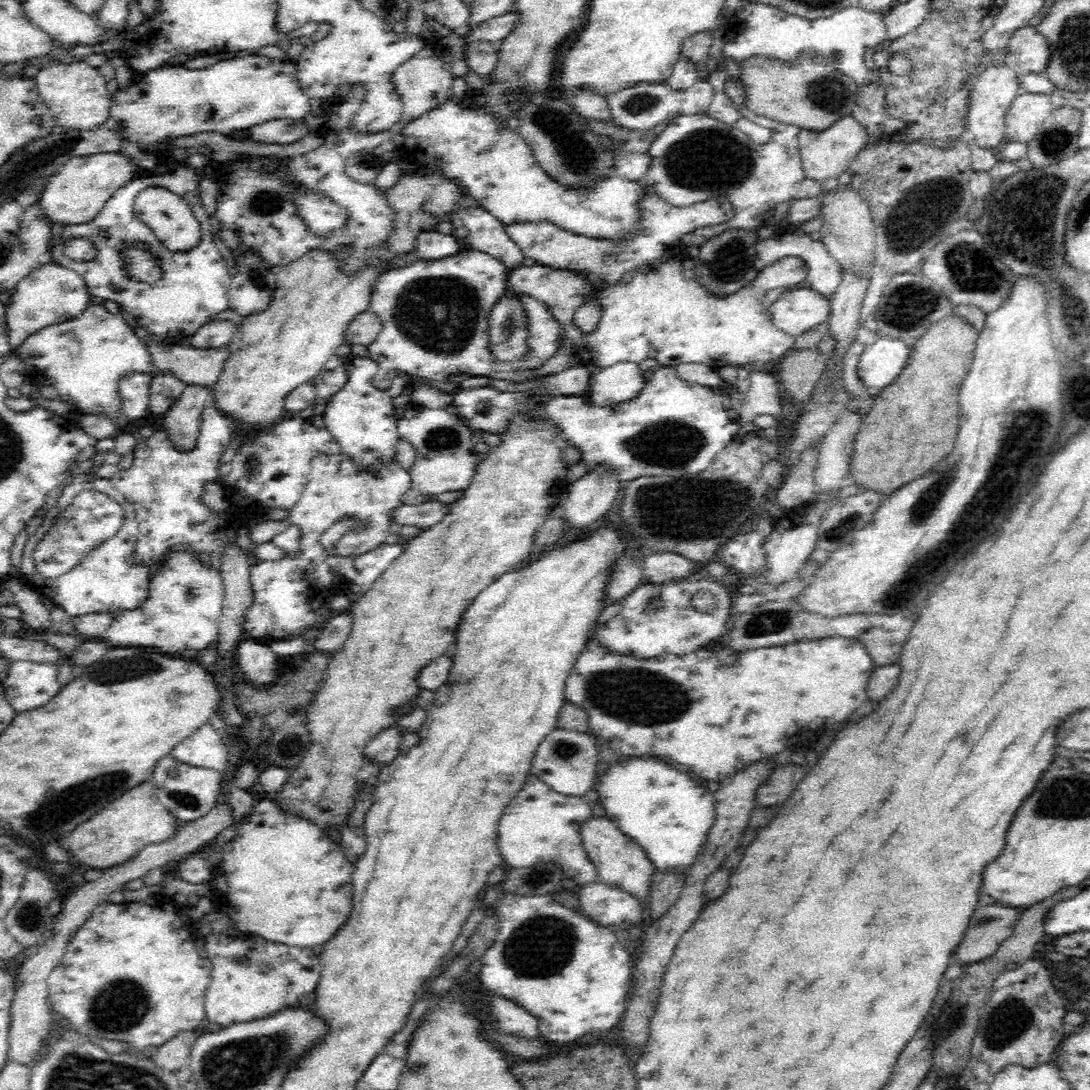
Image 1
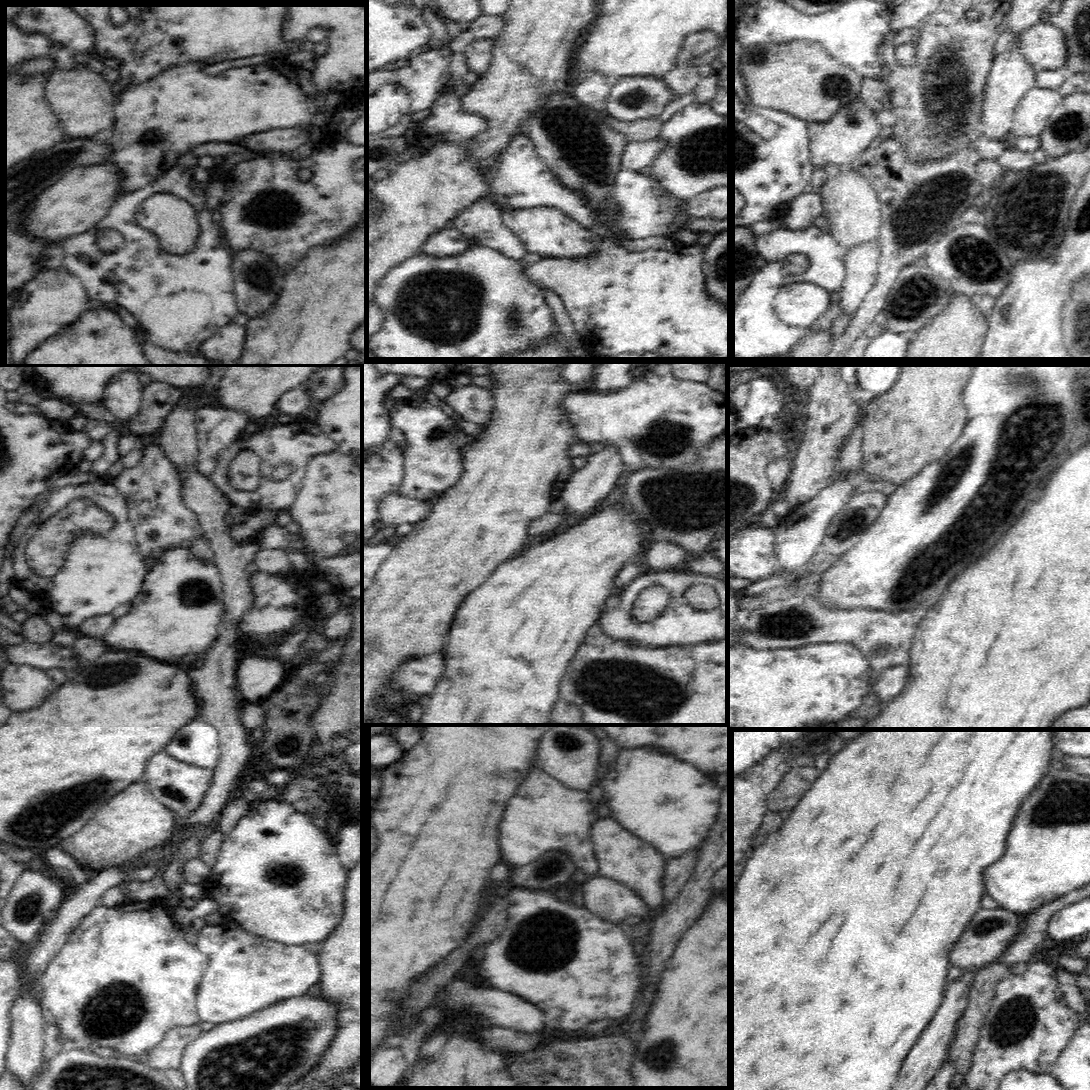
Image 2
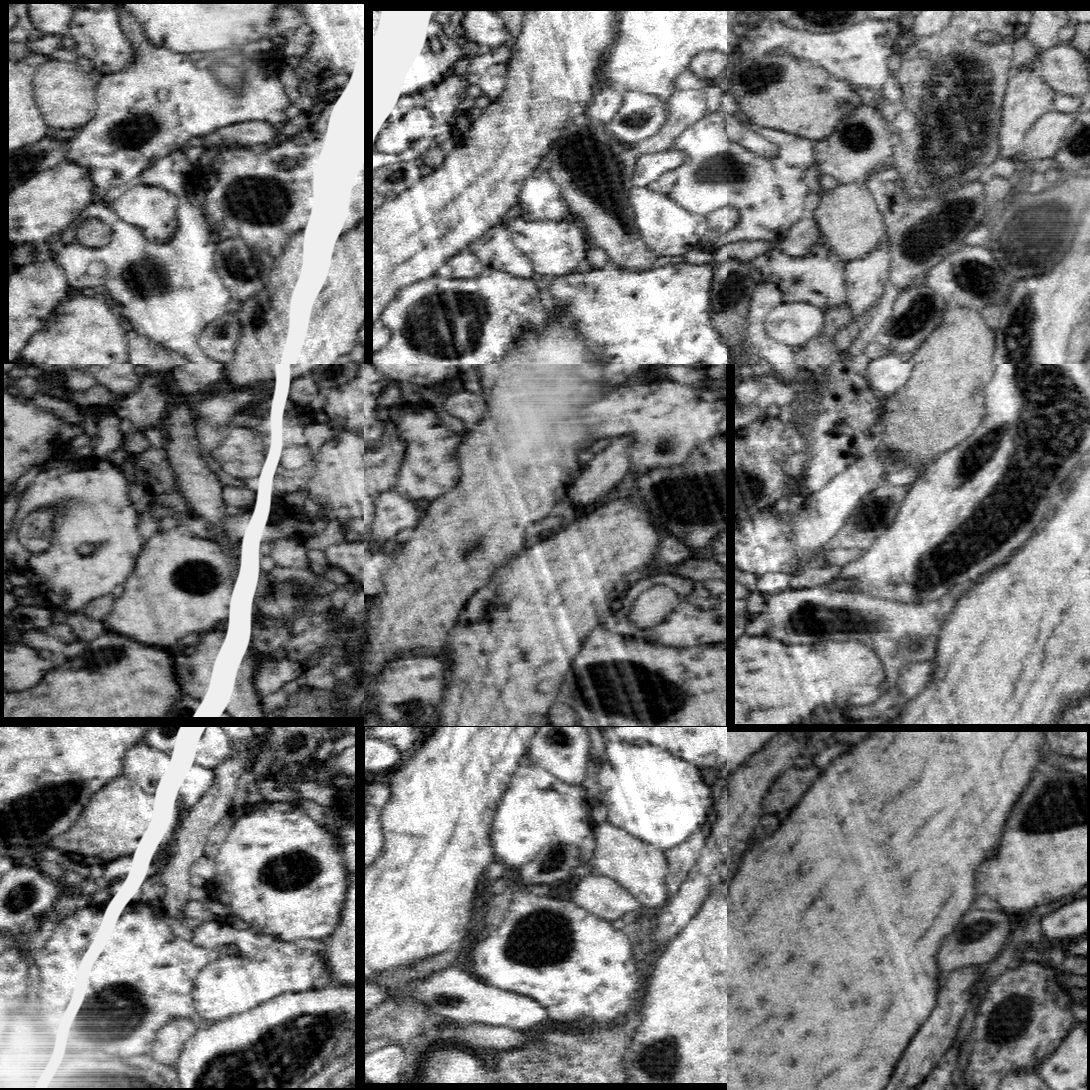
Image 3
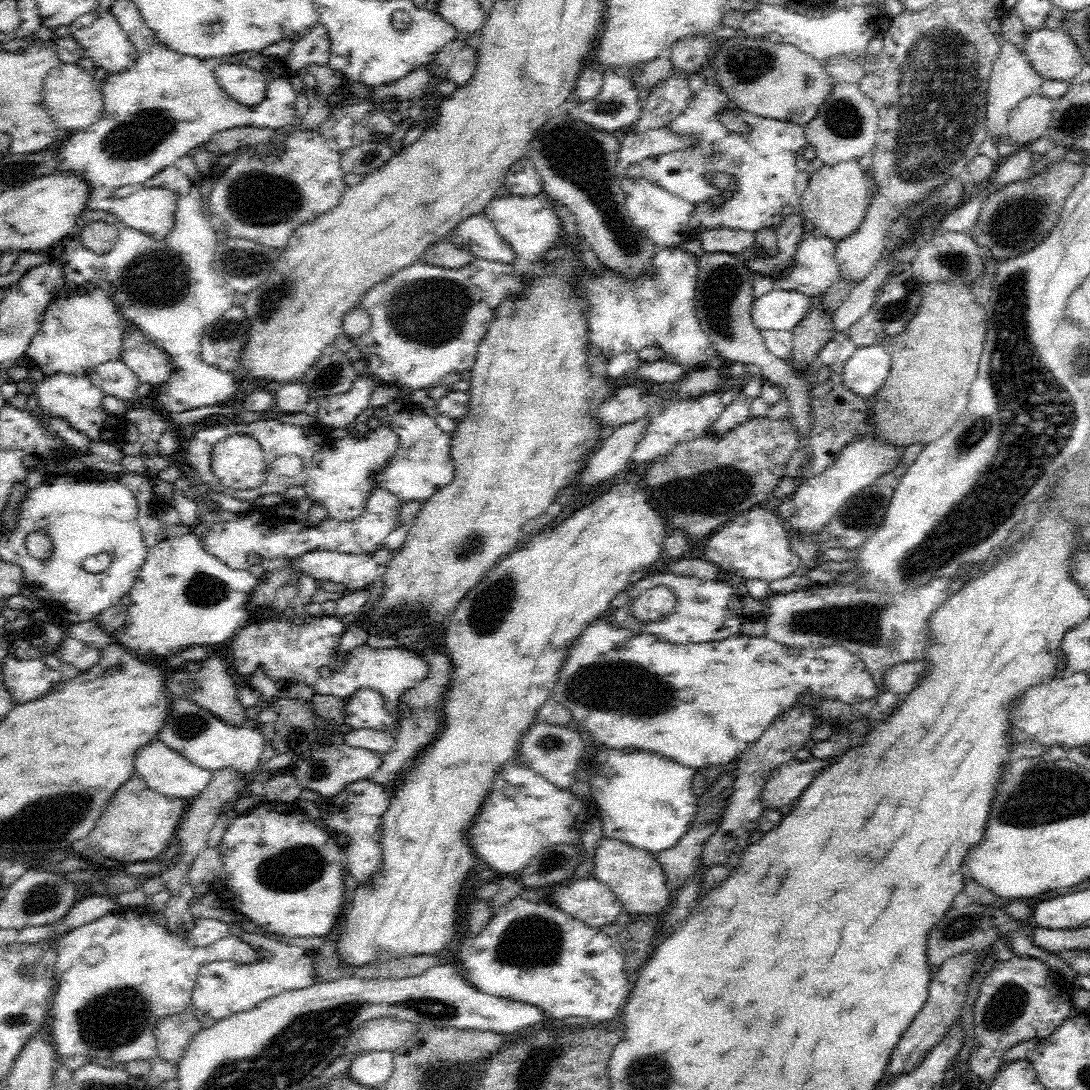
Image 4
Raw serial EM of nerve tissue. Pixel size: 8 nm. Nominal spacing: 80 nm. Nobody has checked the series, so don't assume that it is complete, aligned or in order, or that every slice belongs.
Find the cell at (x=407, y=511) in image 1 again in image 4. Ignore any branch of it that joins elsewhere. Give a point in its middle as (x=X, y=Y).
(x=277, y=531)

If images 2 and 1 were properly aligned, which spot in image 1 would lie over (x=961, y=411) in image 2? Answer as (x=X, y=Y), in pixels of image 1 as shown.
(x=958, y=408)

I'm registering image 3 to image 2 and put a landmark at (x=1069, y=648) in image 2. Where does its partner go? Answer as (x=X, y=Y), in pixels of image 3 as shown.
(x=1089, y=647)

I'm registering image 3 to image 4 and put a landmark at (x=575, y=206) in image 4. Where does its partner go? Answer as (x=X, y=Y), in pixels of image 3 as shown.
(x=590, y=219)

